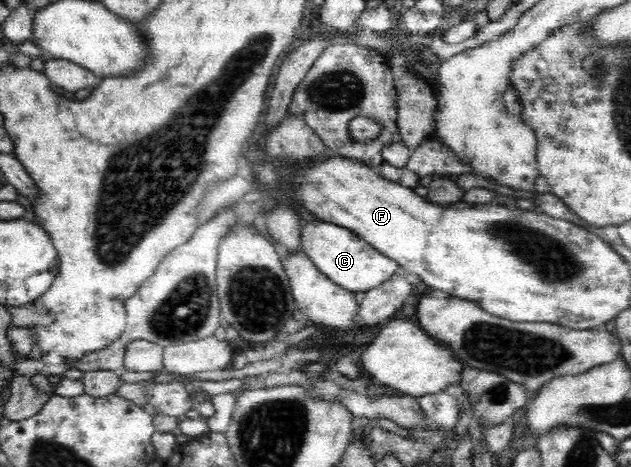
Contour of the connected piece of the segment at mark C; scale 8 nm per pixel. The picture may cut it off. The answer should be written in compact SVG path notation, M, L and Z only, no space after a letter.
M310 221L303 226L300 250L309 256L318 270L330 281L353 293L380 287L380 284L389 280L399 267L395 260L376 250L354 231L324 221Z

